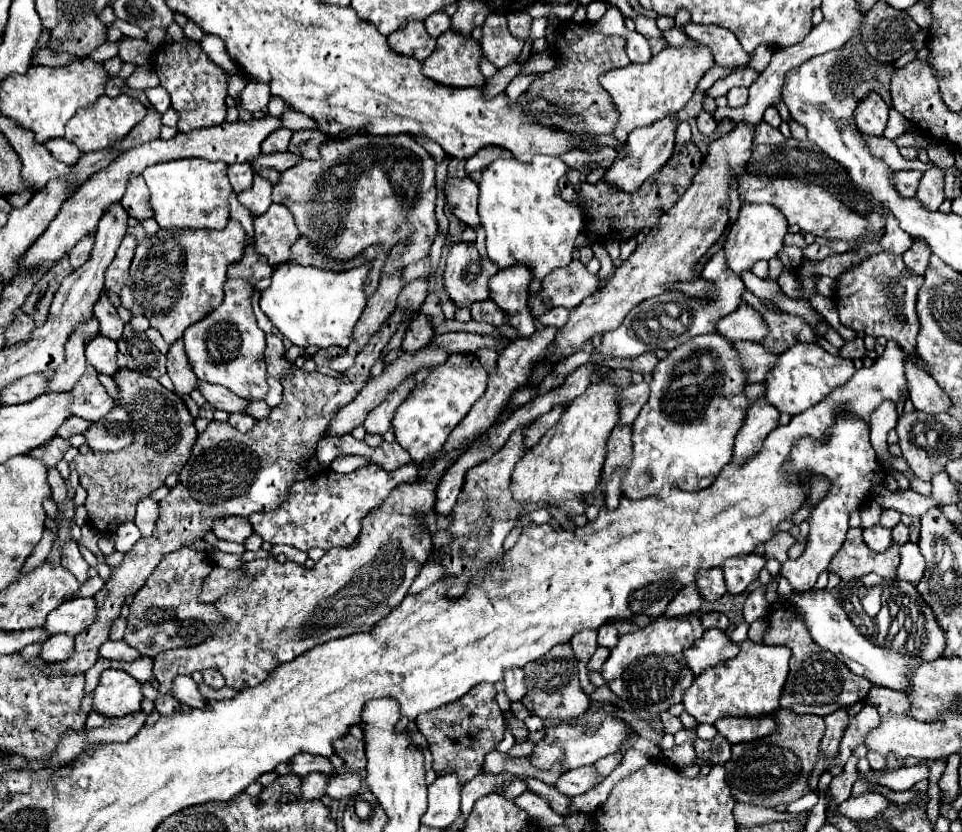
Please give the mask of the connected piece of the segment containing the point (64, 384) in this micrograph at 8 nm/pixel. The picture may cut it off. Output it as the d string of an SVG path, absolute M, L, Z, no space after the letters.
M95 319L87 321L85 325L77 327L77 331L69 337L67 341L67 361L57 367L55 377L49 383L47 393L61 393L61 391L71 391L73 385L85 375L87 371L87 361L85 361L85 339L91 335L97 335L99 323Z

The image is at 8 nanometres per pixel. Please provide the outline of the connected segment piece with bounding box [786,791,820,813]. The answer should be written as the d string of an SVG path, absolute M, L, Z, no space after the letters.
M818 791L809 793L801 797L801 799L789 804L786 811L790 813L800 813L806 810L811 810L812 807L818 803L819 796L820 794Z

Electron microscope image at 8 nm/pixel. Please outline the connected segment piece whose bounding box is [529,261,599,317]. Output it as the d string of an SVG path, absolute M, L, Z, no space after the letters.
M571 261L569 267L555 269L543 279L543 289L529 299L533 317L547 313L553 307L575 309L585 297L599 289L599 277L589 273L581 261Z

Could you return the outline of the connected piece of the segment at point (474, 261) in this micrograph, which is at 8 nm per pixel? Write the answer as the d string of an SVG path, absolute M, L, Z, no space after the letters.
M459 243L447 257L443 273L445 293L457 307L471 307L489 297L487 283L497 271L499 269L489 259L479 257L475 245Z

